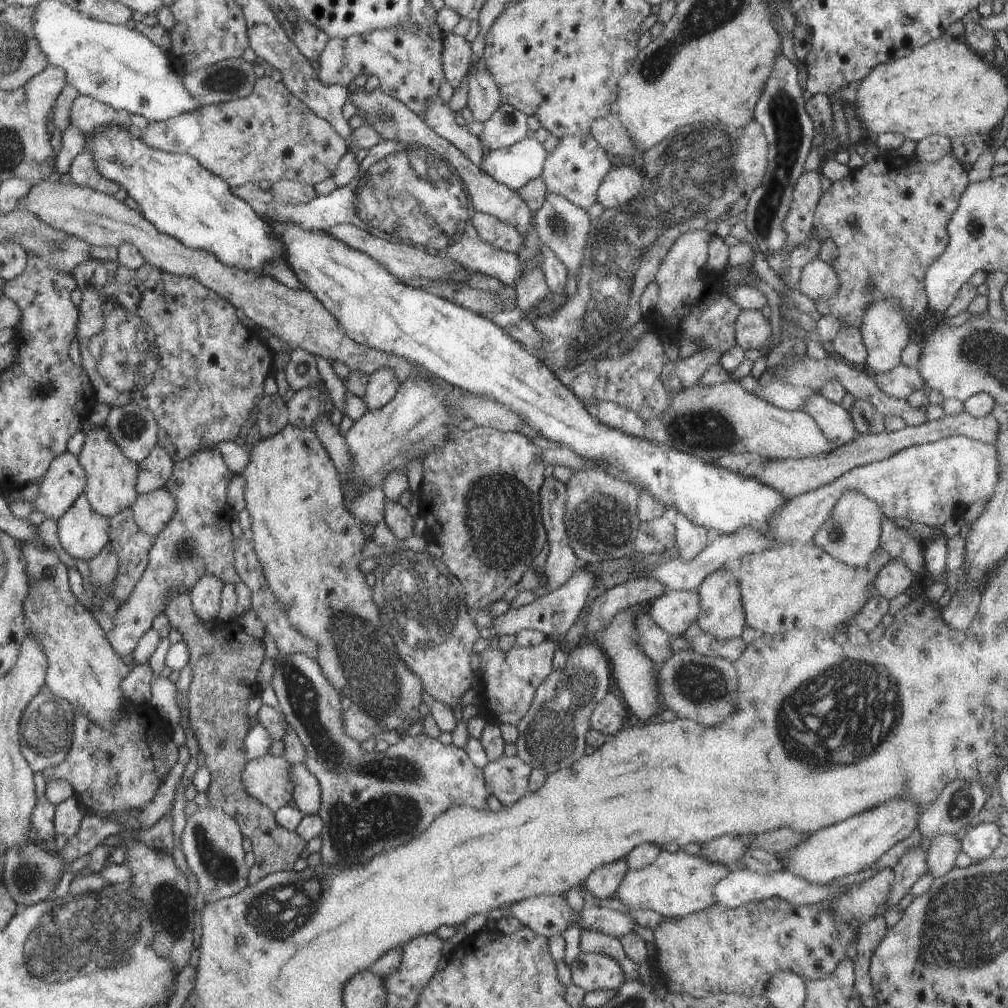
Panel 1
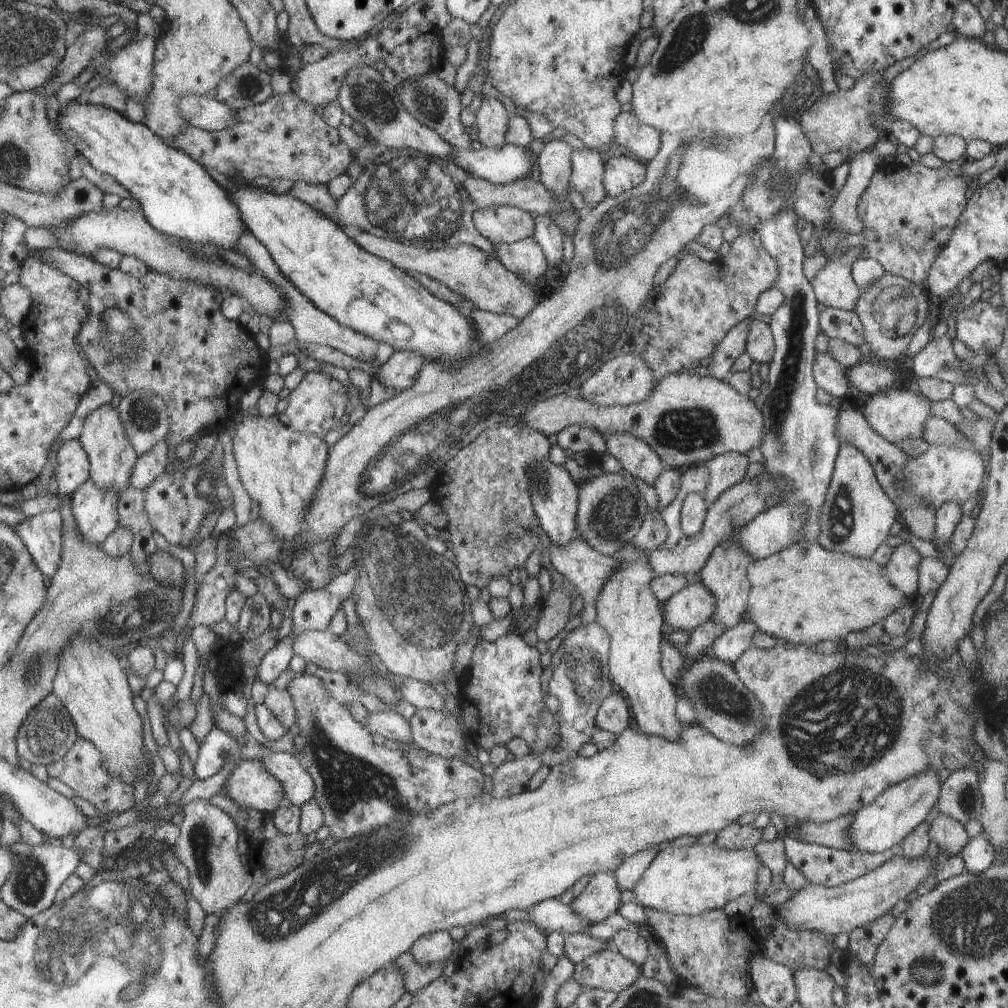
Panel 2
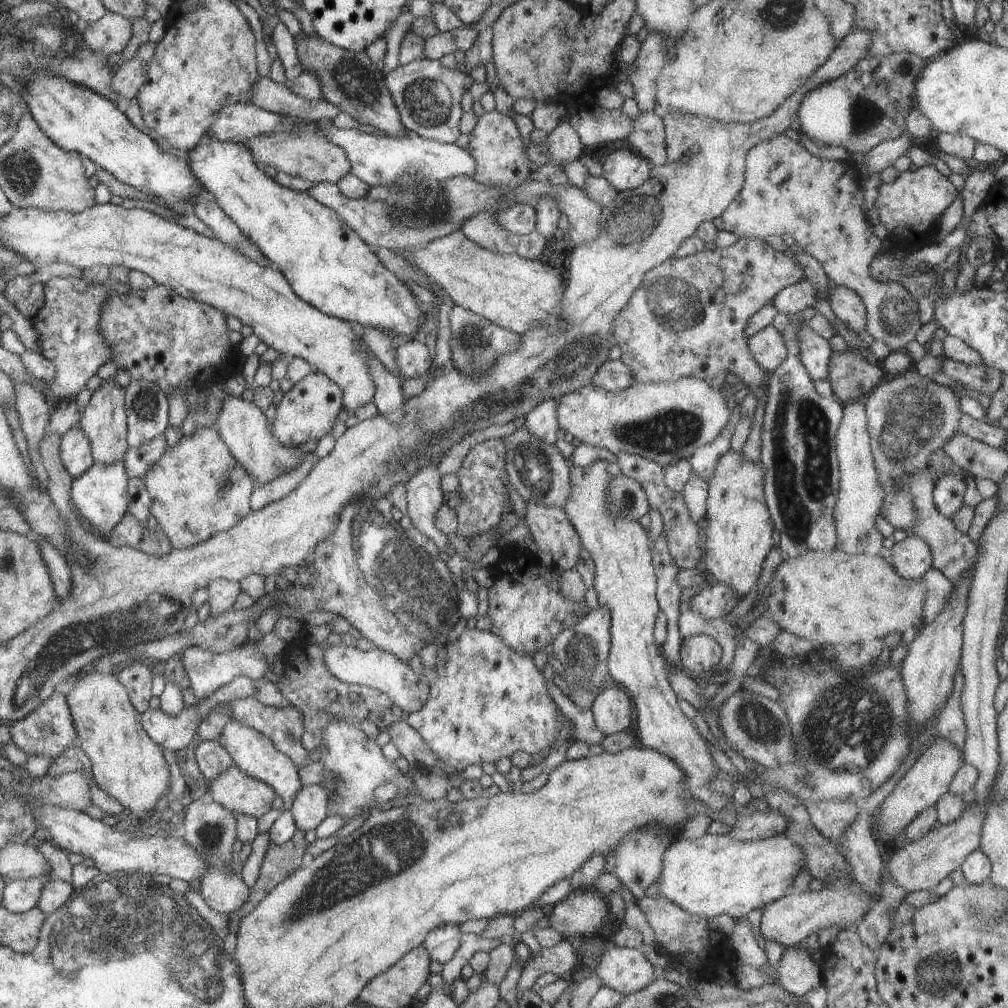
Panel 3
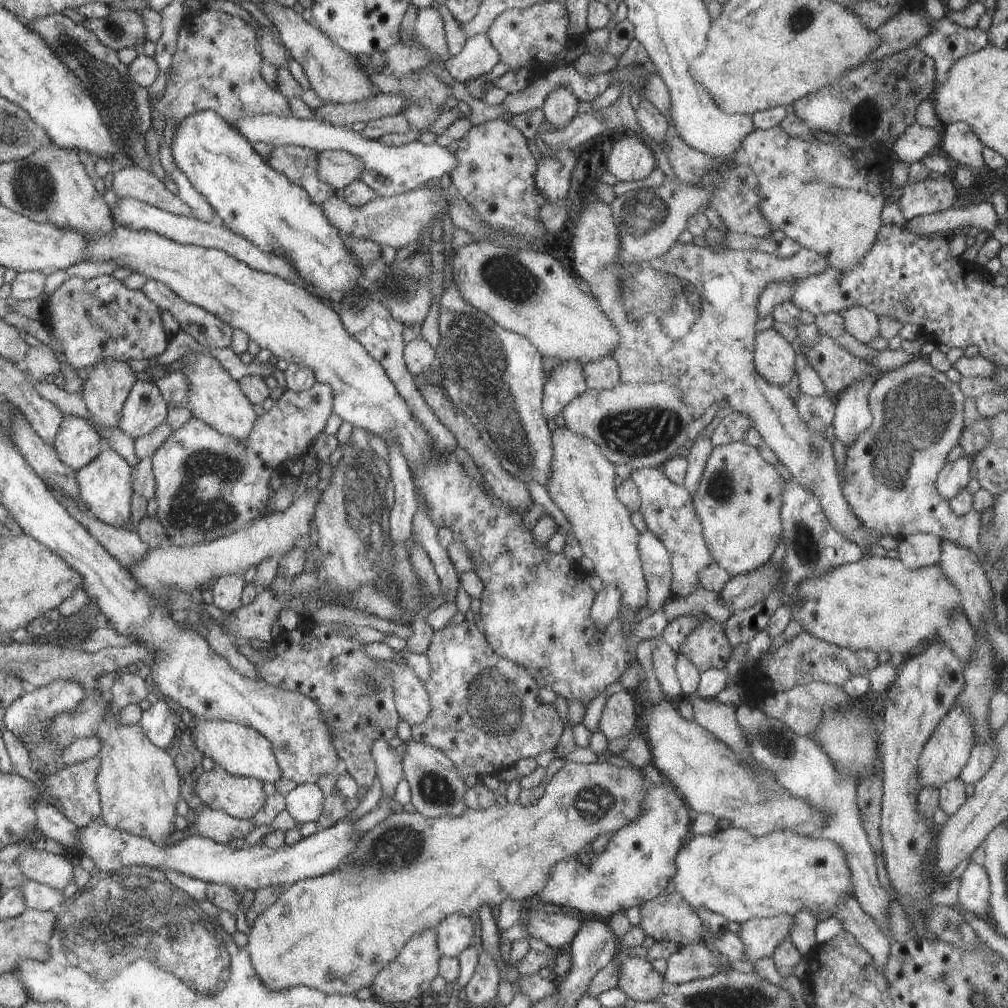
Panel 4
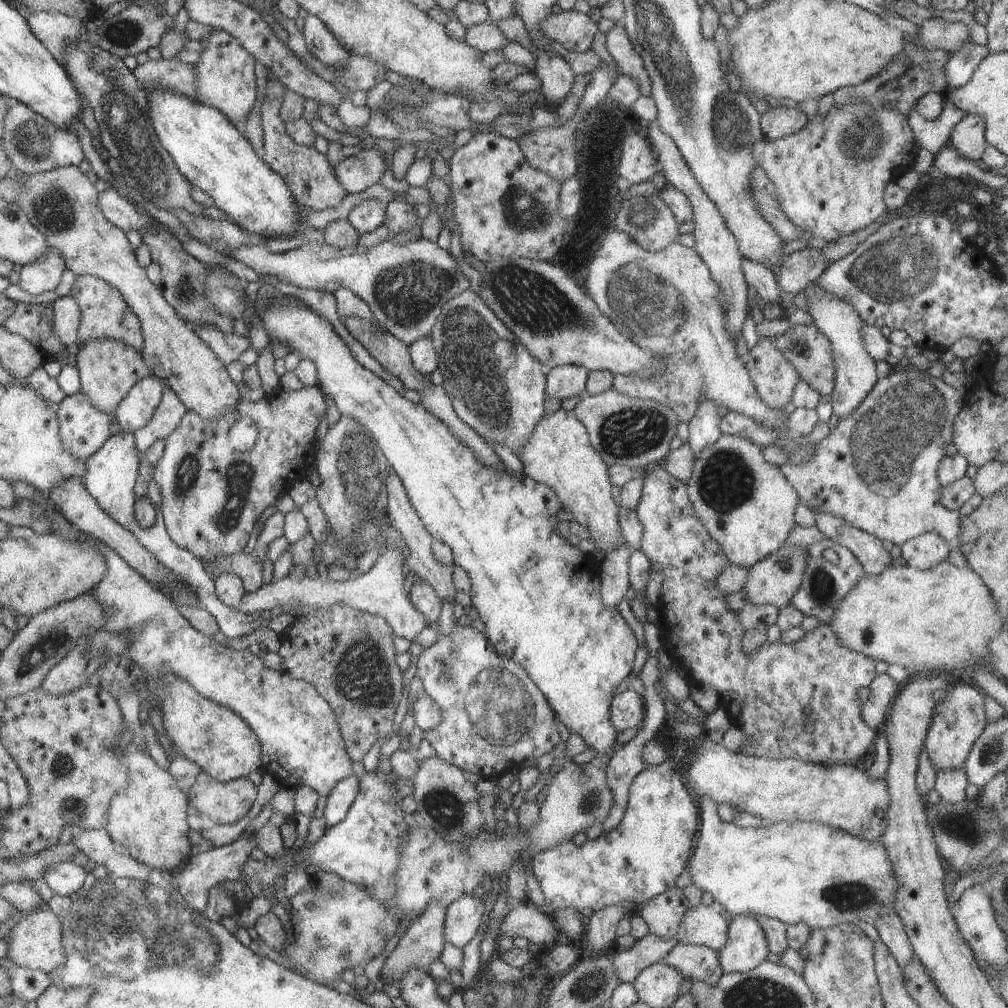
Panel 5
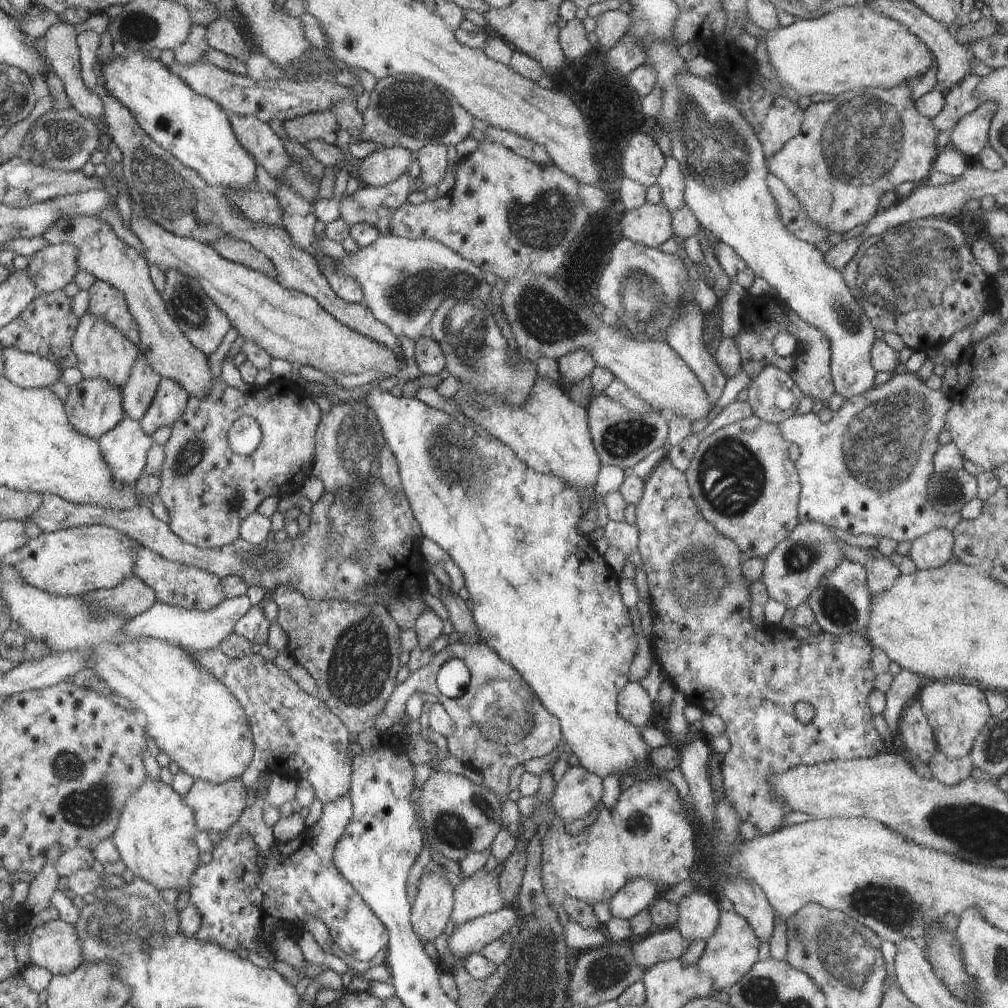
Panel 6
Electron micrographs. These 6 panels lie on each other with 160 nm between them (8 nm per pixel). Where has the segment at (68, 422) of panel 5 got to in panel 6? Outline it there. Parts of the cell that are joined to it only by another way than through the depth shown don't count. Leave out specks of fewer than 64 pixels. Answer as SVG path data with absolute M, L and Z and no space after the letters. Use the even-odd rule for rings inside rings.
M83 378L69 388L69 395L65 400L65 413L75 431L97 440L99 436L112 430L126 415L122 406L121 388L115 387L115 384L106 379Z

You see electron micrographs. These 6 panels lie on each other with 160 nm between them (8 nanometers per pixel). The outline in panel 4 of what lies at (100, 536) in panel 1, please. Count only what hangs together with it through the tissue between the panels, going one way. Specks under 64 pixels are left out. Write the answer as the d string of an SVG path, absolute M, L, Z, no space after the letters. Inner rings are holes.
M105 446L92 462L79 468L77 481L83 501L94 517L104 524L136 532L131 527L131 496L134 494L132 470L123 457Z

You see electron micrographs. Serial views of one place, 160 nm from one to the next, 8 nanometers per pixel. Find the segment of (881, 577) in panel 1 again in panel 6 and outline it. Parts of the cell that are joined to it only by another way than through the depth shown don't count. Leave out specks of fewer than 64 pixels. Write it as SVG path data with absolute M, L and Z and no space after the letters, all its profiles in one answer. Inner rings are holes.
M937 528L912 542L908 556L919 570L937 569L953 554L954 535L947 528Z

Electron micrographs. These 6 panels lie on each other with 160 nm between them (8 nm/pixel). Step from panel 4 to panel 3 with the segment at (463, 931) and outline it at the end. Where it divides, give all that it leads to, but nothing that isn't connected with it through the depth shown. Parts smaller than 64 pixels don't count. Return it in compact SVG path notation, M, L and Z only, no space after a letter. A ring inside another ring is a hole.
M445 924L433 928L423 942L430 960L444 964L453 958L460 946L461 933L458 925Z

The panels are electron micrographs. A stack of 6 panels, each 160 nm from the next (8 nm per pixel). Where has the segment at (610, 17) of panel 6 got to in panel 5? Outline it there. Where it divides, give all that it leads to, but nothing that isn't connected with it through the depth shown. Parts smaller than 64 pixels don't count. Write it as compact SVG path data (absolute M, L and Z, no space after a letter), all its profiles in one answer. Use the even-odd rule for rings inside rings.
M615 25L606 33L606 48L617 63L617 68L624 75L631 76L639 82L641 94L651 96L651 82L643 60L634 50L623 25Z

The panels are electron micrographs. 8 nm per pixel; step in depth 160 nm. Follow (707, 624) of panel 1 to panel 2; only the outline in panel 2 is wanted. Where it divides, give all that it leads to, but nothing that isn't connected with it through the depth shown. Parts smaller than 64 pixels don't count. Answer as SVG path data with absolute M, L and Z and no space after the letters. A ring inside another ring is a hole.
M736 529L727 539L718 542L712 549L706 564L701 568L701 583L715 596L716 606L712 620L720 622L726 629L742 622L746 612L747 600L751 589L747 579L747 568L754 560L739 541L740 529Z

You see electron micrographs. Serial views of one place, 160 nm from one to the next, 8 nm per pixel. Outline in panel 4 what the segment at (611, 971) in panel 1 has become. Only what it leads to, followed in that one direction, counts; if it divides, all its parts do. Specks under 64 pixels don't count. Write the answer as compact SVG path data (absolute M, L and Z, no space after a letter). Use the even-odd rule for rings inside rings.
M628 956L621 958L621 977L618 988L630 999L643 1003L656 1000L668 987L665 978L652 967L645 956Z

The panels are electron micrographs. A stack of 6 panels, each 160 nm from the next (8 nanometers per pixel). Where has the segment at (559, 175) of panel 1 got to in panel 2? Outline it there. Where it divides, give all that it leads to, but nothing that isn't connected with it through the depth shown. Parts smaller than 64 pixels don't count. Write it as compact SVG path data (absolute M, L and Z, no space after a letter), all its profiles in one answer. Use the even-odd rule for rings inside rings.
M585 146L583 150L573 150L571 163L570 185L582 194L589 208L599 205L607 197L603 185L604 155L597 149Z

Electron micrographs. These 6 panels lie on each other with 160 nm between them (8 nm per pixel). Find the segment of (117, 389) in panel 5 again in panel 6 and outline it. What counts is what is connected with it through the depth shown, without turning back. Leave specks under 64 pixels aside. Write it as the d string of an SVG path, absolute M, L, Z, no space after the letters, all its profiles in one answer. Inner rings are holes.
M86 311L81 316L71 345L77 358L77 367L84 379L106 379L120 388L127 383L139 353L139 348L115 326L108 324L98 315L92 315L90 311Z

